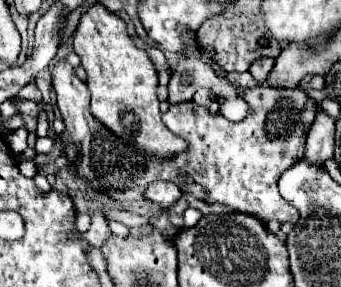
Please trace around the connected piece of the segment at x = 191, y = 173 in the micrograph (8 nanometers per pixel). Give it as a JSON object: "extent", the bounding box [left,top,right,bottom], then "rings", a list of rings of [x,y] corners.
{"extent":[52,60,316,224],"rings":[[[62,60],[52,76],[58,108],[66,126],[60,140],[78,148],[76,174],[94,190],[104,192],[112,200],[144,202],[146,186],[156,180],[170,180],[174,184],[198,182],[208,190],[208,200],[204,200],[208,204],[226,204],[236,212],[256,216],[262,222],[278,220],[282,224],[298,220],[294,206],[278,192],[278,178],[304,156],[306,132],[316,116],[316,102],[300,88],[256,86],[242,90],[242,96],[250,104],[250,114],[242,122],[230,122],[220,112],[210,114],[208,108],[198,106],[196,102],[174,104],[164,114],[164,124],[170,132],[184,138],[188,146],[172,158],[156,158],[142,150],[142,146],[120,140],[90,114],[88,86],[78,80],[70,64]]]}

